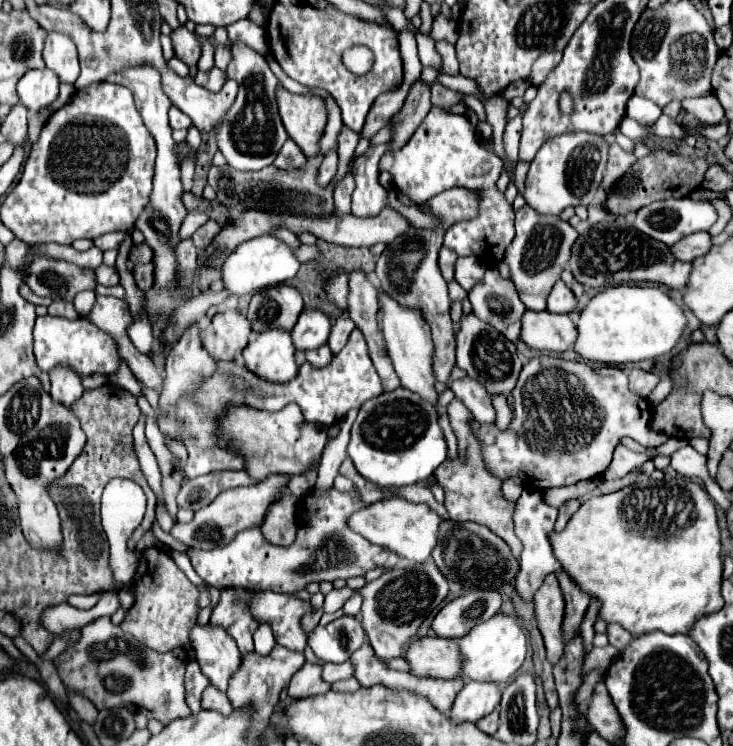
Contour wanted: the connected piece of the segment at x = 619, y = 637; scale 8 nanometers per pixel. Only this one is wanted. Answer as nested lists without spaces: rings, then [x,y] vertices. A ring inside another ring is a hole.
[[[617,624],[607,626],[607,638],[609,638],[609,644],[615,646],[619,652],[623,652],[627,644],[633,640],[633,636],[625,628],[619,628]]]

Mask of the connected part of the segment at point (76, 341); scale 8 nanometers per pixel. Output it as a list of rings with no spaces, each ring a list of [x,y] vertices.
[[[47,314],[43,318],[37,318],[35,328],[33,328],[33,338],[35,338],[35,358],[41,370],[49,372],[57,364],[67,364],[71,366],[79,376],[83,374],[95,374],[101,372],[105,376],[113,374],[119,366],[119,352],[111,336],[107,336],[103,330],[99,330],[95,324],[91,324],[85,318],[59,318]]]

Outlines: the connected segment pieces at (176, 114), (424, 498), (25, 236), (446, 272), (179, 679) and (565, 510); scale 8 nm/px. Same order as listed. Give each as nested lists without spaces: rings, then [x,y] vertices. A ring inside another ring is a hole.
[[[171,106],[169,108],[169,124],[171,124],[171,128],[189,128],[191,126],[191,120],[189,120],[189,116],[185,116],[179,108],[175,108],[175,106]]]
[[[413,484],[413,486],[407,486],[407,488],[399,488],[399,494],[401,494],[403,498],[407,498],[407,500],[413,500],[413,502],[425,502],[425,504],[431,506],[443,520],[447,520],[447,510],[445,510],[445,506],[439,504],[439,502],[433,498],[431,490],[425,488],[423,484]]]
[[[97,82],[97,84],[91,84],[79,92],[73,94],[71,102],[57,110],[43,126],[41,130],[41,136],[39,140],[31,146],[31,152],[29,152],[29,158],[25,160],[25,166],[23,166],[23,174],[21,174],[21,180],[17,182],[17,186],[7,194],[3,206],[1,206],[1,222],[23,242],[27,244],[43,244],[43,242],[57,242],[57,244],[71,244],[73,240],[77,238],[99,238],[107,232],[131,232],[133,226],[135,226],[135,220],[137,216],[143,212],[145,204],[149,204],[149,194],[153,192],[153,170],[155,170],[155,140],[153,136],[149,134],[149,130],[145,128],[143,120],[141,120],[141,114],[137,112],[135,108],[135,102],[133,102],[133,94],[127,90],[127,88],[121,88],[117,84],[107,84],[107,82]]]
[[[441,248],[439,252],[439,268],[441,268],[441,274],[443,278],[451,280],[453,278],[453,266],[455,266],[455,260],[457,260],[457,254],[455,252],[449,252],[449,248]]]
[[[103,616],[81,630],[81,638],[73,648],[69,646],[57,656],[57,672],[69,692],[83,694],[97,710],[119,706],[145,710],[147,718],[157,718],[163,724],[169,724],[191,714],[183,686],[187,662],[187,655],[181,648],[171,650],[170,654],[159,654],[147,646],[137,646],[133,636],[115,626],[111,618]],[[183,663],[185,672],[181,672]]]
[[[567,500],[565,504],[559,506],[559,516],[557,516],[557,522],[555,522],[555,532],[561,532],[565,528],[565,524],[569,522],[569,518],[577,512],[577,508],[581,506],[581,500]]]

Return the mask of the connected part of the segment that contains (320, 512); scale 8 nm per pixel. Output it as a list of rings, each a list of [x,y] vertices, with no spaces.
[[[335,488],[327,494],[311,492],[305,500],[305,510],[301,518],[301,526],[297,532],[295,544],[283,548],[269,544],[259,528],[249,528],[245,532],[239,532],[231,544],[225,548],[217,548],[211,552],[193,548],[189,552],[191,564],[195,572],[215,588],[247,588],[247,590],[273,590],[281,594],[293,594],[297,590],[303,590],[309,582],[321,582],[321,580],[337,580],[337,578],[351,578],[351,576],[365,576],[373,568],[395,568],[395,564],[401,560],[395,552],[389,552],[387,548],[379,548],[377,544],[371,544],[361,534],[355,534],[347,526],[347,516],[367,506],[361,502],[361,496],[357,490],[343,494]]]

